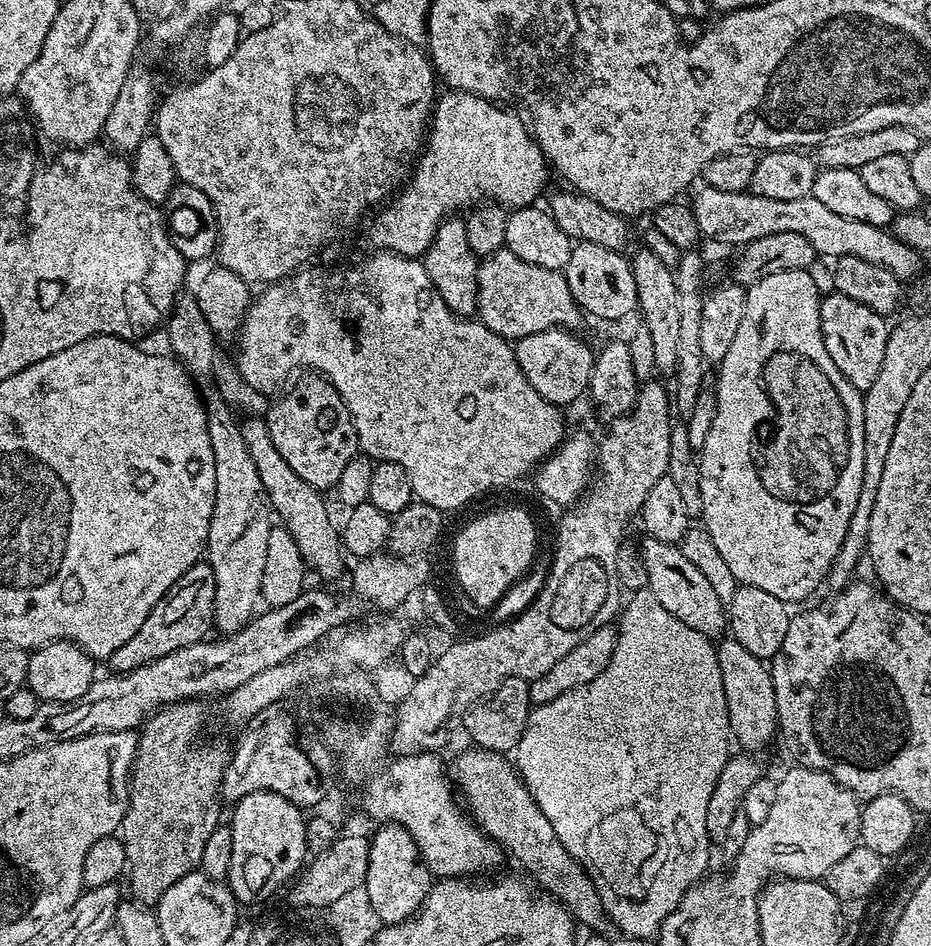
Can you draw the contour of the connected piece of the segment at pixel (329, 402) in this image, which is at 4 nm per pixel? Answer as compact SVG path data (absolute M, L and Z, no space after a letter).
M319 374L301 376L304 377L285 396L277 395L277 400L268 408L270 439L278 454L286 458L286 466L290 466L302 482L310 482L317 490L332 490L338 478L342 478L347 463L358 454L354 422L331 382Z

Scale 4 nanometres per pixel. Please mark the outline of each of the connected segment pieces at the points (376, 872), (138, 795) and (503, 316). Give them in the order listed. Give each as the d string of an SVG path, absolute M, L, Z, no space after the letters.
M384 822L377 828L380 829L371 833L369 839L369 869L364 887L381 925L401 924L416 915L432 889L434 877L424 865L414 838L402 825Z
M183 700L168 704L145 719L136 741L136 761L132 763L132 778L128 790L128 809L118 832L124 842L128 866L126 880L132 883L137 901L145 906L155 906L186 874L197 871L202 862L202 850L210 834L222 822L220 804L222 774L228 765L229 749L204 738L204 708L200 700Z
M503 247L479 261L477 282L476 311L480 323L509 342L547 328L579 329L582 313L570 294L563 271L530 266L530 262L522 262L518 254Z

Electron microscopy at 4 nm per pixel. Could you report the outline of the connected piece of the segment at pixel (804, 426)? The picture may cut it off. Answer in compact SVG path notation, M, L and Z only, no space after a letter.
M782 270L782 274L770 274L770 278L762 278L762 282L751 285L747 289L747 294L746 314L742 314L738 334L734 334L734 342L730 342L730 350L726 350L726 358L718 362L720 377L714 381L716 390L714 426L710 426L706 446L698 450L701 496L704 503L702 528L714 540L723 561L730 566L730 571L739 585L758 586L758 590L766 590L766 594L774 594L774 598L793 602L792 600L806 599L819 584L825 583L830 566L842 546L842 538L846 538L846 530L850 526L850 514L854 514L854 506L858 506L858 494L862 490L864 397L861 389L854 387L844 377L842 370L834 366L834 358L826 354L820 329L822 295L808 270Z

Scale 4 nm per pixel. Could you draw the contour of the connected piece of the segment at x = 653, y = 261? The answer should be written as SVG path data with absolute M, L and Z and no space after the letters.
M645 246L638 247L636 253L631 253L630 263L634 274L636 287L636 306L639 315L644 315L642 326L650 330L650 338L654 345L654 362L656 372L675 373L677 357L677 341L681 330L681 313L677 304L677 287L675 285L675 271L666 266Z

